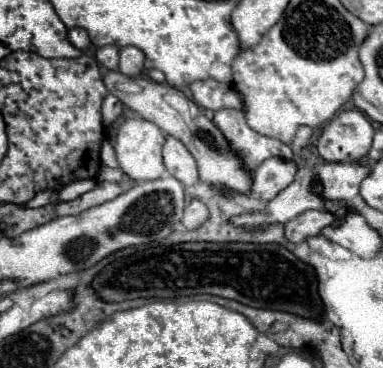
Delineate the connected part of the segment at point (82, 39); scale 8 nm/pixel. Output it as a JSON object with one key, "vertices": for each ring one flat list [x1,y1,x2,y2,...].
{"vertices":[[73,28,73,30,69,30,69,42,71,42,75,48,85,50,85,48,89,46,89,36,87,36,85,30,81,30,81,28]]}

